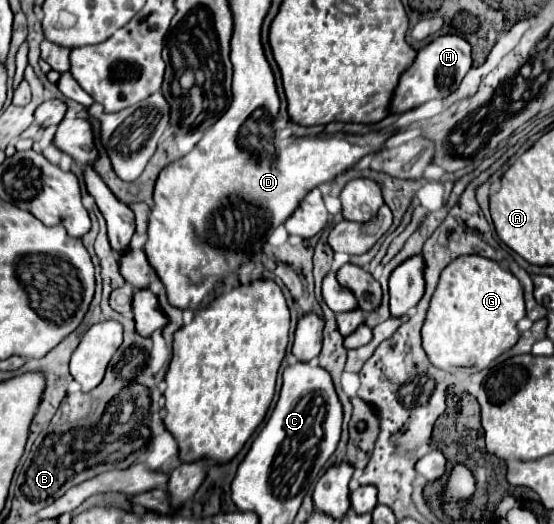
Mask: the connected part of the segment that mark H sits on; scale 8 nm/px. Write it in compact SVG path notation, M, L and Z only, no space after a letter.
M443 35L419 49L415 63L401 75L401 81L397 85L391 113L401 113L407 109L415 109L431 99L443 99L447 97L455 85L465 77L465 73L471 69L471 45L459 37L459 35Z

